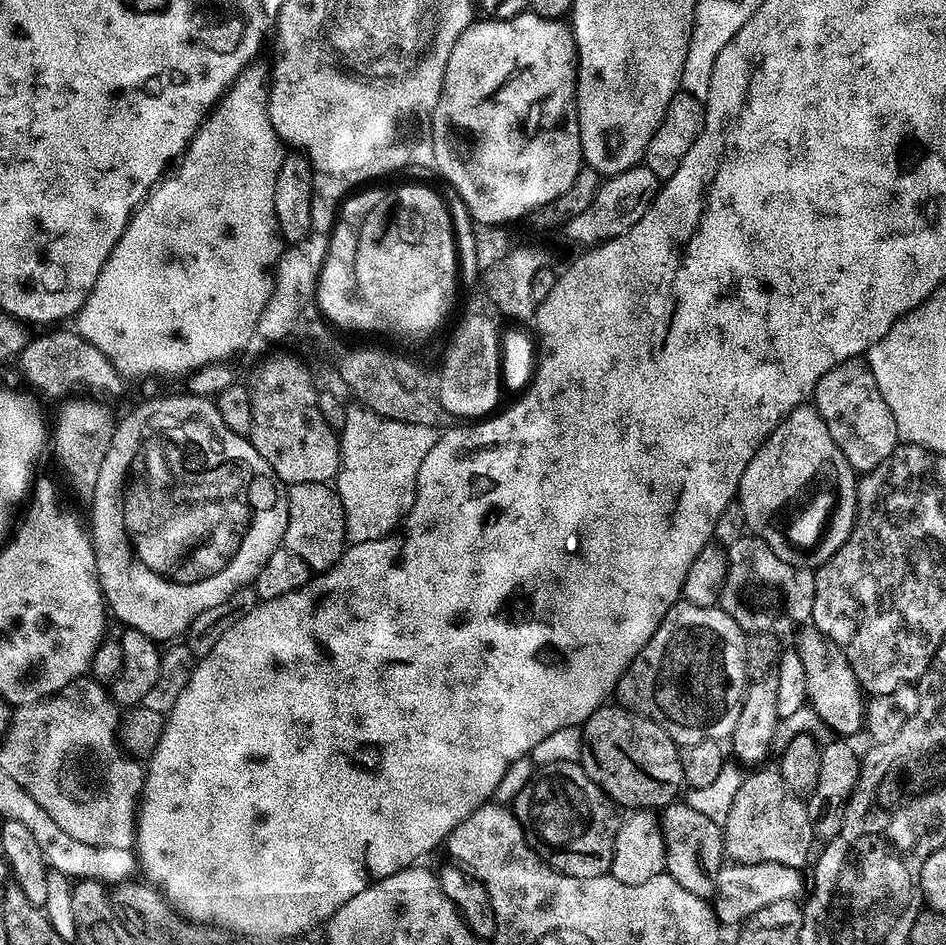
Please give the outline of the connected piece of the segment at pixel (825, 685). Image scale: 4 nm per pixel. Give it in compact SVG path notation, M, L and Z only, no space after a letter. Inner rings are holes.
M804 626L795 633L794 650L802 658L802 666L806 669L806 690L808 704L816 712L821 725L826 729L833 728L833 733L844 738L852 738L856 731L865 727L864 711L866 709L866 693L861 688L854 670L850 670L850 662L846 662L846 654L838 650L838 646L826 638L815 626Z

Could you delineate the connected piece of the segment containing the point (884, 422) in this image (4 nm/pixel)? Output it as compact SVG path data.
M863 359L847 360L836 364L816 383L814 407L817 414L826 422L830 438L842 450L846 462L850 462L852 471L863 474L874 470L898 446L898 433L894 414L882 398L874 376Z

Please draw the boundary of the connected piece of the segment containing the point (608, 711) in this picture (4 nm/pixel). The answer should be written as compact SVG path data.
M602 706L582 725L584 745L579 763L584 772L602 791L624 810L663 810L677 799L685 787L680 748L650 718L639 716L623 706Z

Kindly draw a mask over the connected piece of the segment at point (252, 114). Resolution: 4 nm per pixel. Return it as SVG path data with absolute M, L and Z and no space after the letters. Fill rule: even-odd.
M253 62L243 74L233 82L232 87L224 93L219 104L208 113L205 121L192 137L182 156L184 165L173 174L170 180L165 179L159 183L140 207L132 213L126 230L102 266L94 286L88 297L84 299L79 312L74 317L75 331L80 333L86 342L98 346L102 354L118 371L121 376L180 376L191 374L197 368L207 364L218 364L231 361L235 352L240 352L248 344L248 339L253 339L256 323L268 301L268 293L272 291L274 279L274 265L278 259L276 240L278 229L276 215L274 214L274 182L280 169L282 159L282 142L276 137L276 131L270 126L268 117L268 86L270 83L270 68L267 63Z

